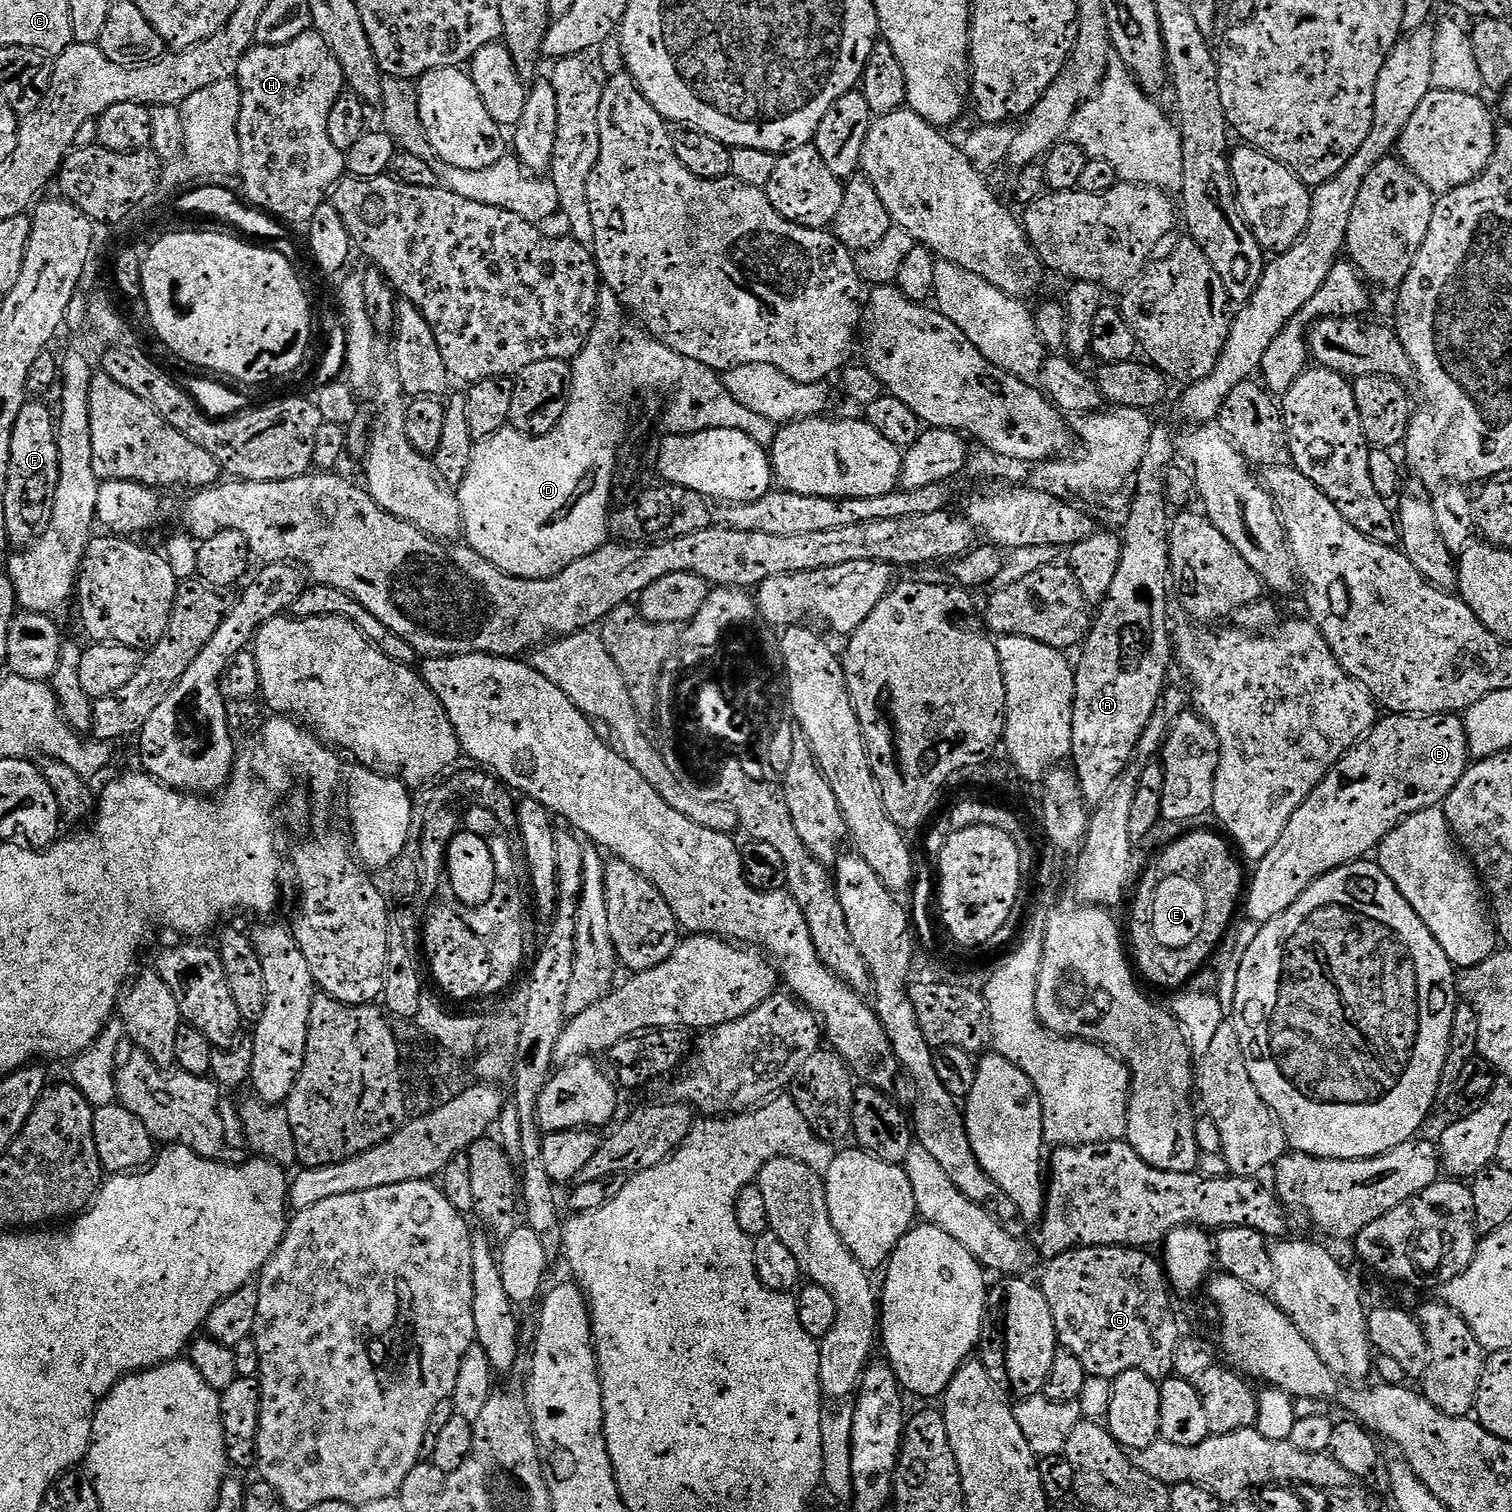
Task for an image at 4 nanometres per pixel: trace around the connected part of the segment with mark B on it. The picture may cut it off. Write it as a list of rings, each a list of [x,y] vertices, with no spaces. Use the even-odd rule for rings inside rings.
[[[1443,712],[1437,716],[1401,716],[1399,714],[1388,714],[1377,723],[1376,727],[1353,746],[1338,761],[1335,766],[1328,771],[1326,778],[1319,784],[1312,793],[1306,798],[1306,802],[1302,802],[1302,806],[1298,806],[1298,810],[1294,814],[1294,818],[1290,818],[1290,822],[1286,826],[1286,830],[1282,830],[1282,838],[1278,838],[1278,842],[1274,842],[1274,850],[1270,850],[1270,854],[1266,854],[1266,858],[1262,858],[1256,865],[1256,873],[1251,873],[1250,883],[1246,888],[1246,895],[1242,900],[1242,908],[1248,911],[1248,916],[1252,920],[1256,920],[1257,925],[1269,924],[1274,918],[1278,918],[1278,914],[1286,914],[1286,910],[1290,910],[1290,906],[1294,906],[1294,902],[1298,902],[1298,898],[1302,898],[1302,894],[1306,894],[1306,890],[1318,878],[1322,878],[1326,874],[1330,874],[1334,867],[1341,868],[1347,864],[1354,864],[1358,860],[1363,860],[1369,854],[1375,853],[1379,849],[1380,843],[1391,834],[1391,832],[1400,825],[1408,816],[1418,814],[1427,808],[1434,808],[1443,805],[1444,800],[1454,790],[1454,786],[1464,777],[1464,772],[1470,767],[1470,757],[1468,754],[1468,739],[1466,738],[1466,730],[1464,729],[1464,721],[1459,715]],[[1336,832],[1336,844],[1330,837]]]

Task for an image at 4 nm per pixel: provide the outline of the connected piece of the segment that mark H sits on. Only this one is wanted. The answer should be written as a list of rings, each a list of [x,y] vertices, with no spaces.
[[[309,30],[282,46],[256,44],[242,62],[238,62],[234,79],[240,88],[238,181],[244,187],[243,199],[277,221],[307,225],[318,206],[326,203],[332,189],[346,176],[345,153],[330,142],[330,130],[326,127],[330,122],[330,109],[346,88],[342,66],[324,39],[316,31]]]

